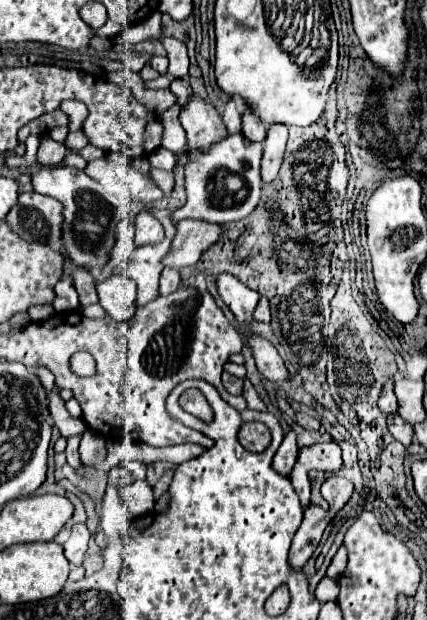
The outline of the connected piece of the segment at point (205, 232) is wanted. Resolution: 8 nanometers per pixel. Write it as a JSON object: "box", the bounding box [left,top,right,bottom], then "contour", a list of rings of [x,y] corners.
{"box":[162,220,222,268],"contour":[[[180,220],[176,226],[176,236],[172,238],[172,248],[164,256],[162,264],[166,268],[186,268],[200,260],[200,254],[218,242],[222,228],[204,220]]]}

